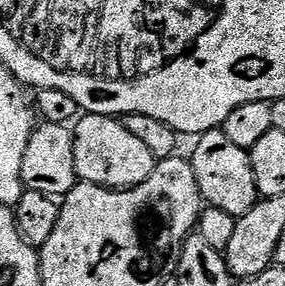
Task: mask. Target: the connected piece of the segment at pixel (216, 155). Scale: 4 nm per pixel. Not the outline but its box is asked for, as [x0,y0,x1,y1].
[192,130,260,218]

